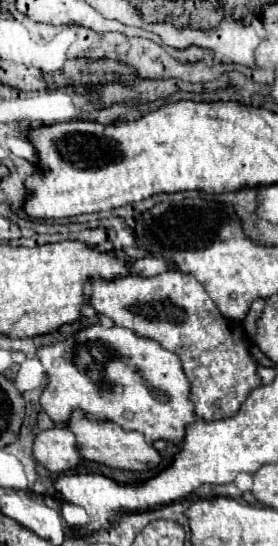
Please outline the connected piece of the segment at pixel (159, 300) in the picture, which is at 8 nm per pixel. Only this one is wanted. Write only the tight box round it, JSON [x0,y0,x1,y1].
[84,270,260,422]

